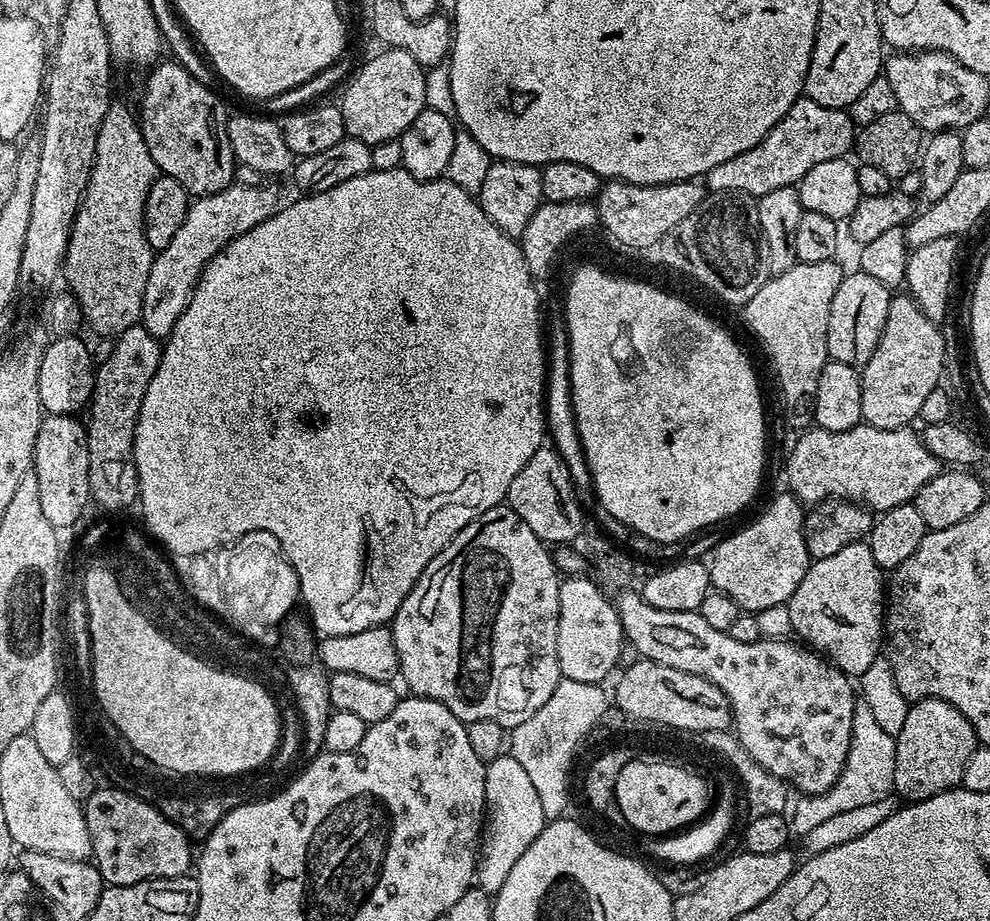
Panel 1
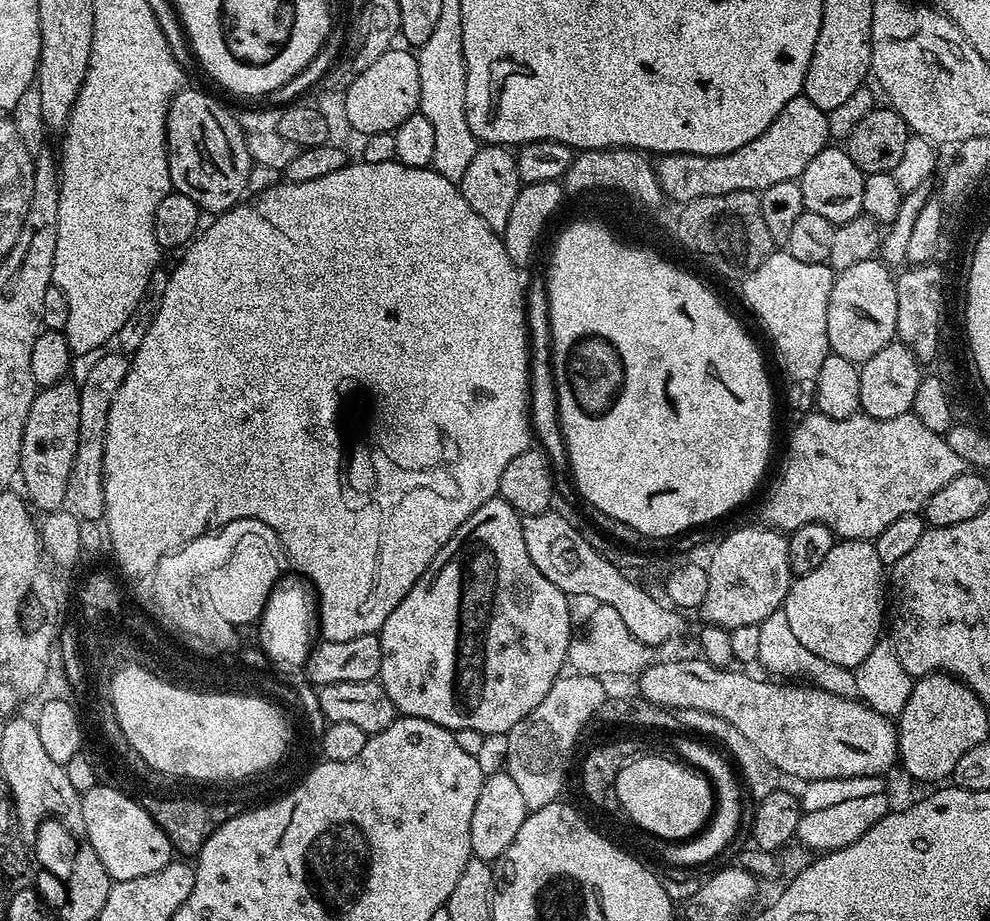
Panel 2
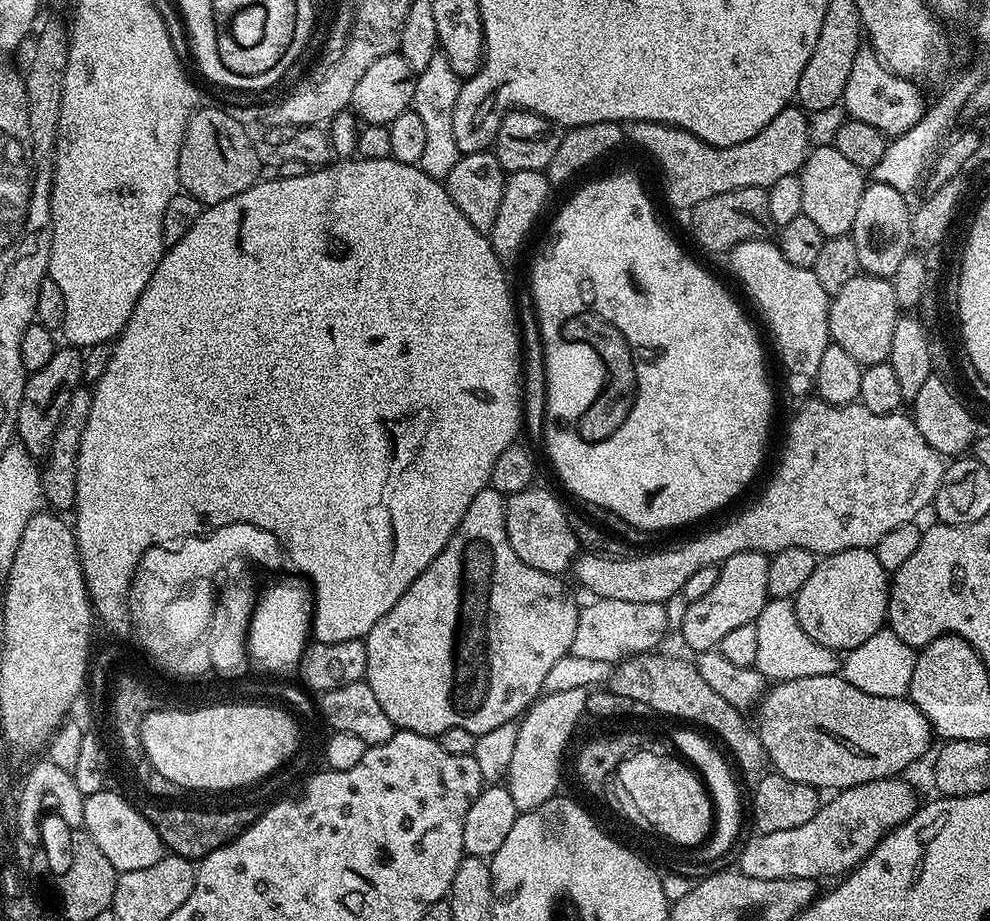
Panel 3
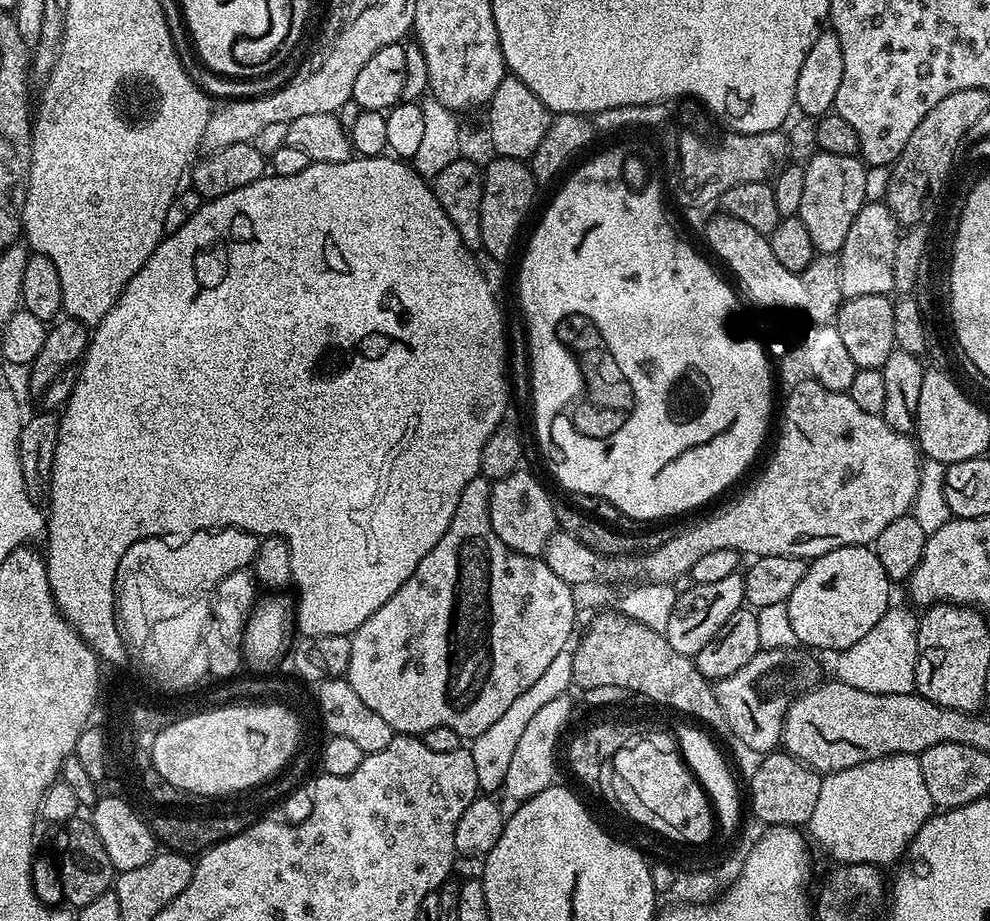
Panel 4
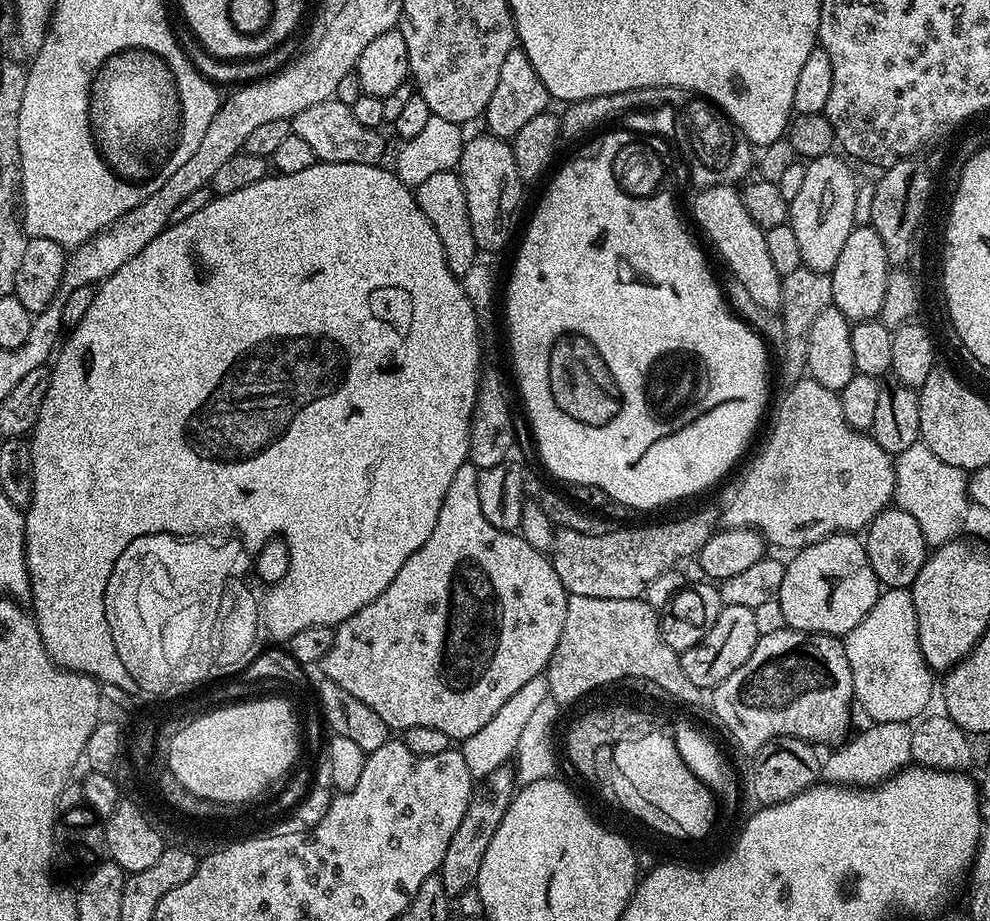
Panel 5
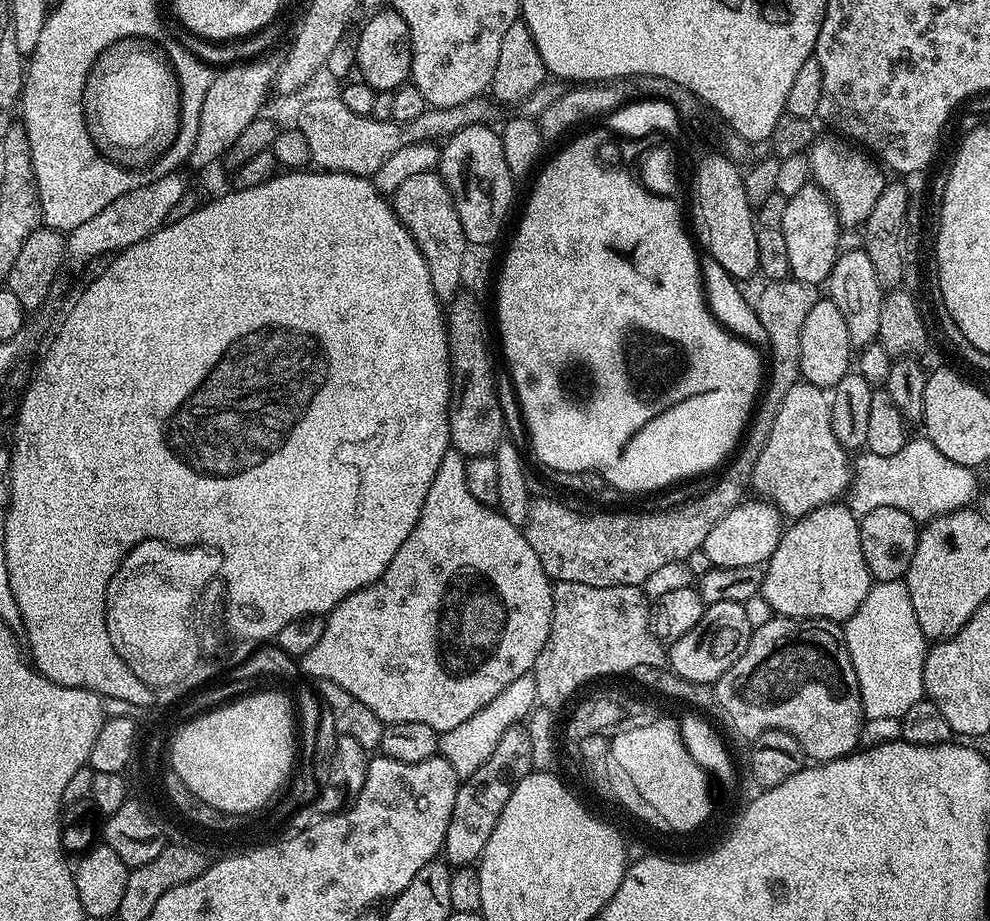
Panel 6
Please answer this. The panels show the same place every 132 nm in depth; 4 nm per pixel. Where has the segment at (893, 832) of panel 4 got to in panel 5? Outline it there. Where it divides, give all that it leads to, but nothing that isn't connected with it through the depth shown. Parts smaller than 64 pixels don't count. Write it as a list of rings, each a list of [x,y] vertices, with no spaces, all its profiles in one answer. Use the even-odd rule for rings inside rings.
[[[874,722],[839,745],[821,763],[821,777],[827,783],[851,787],[873,787],[907,767],[912,760],[910,745],[913,727],[902,722]]]

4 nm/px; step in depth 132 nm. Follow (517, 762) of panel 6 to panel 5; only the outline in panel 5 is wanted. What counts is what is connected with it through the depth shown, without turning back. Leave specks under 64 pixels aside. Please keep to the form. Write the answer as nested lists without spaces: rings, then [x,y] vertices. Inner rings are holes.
[[[511,763],[498,766],[475,785],[462,822],[458,822],[458,830],[454,830],[454,838],[450,838],[450,846],[446,846],[446,858],[442,858],[438,875],[442,878],[442,886],[450,898],[462,894],[462,890],[473,887],[478,878],[478,870],[482,870],[482,858],[486,858],[486,849],[490,846],[490,838],[494,838],[494,830],[502,822],[513,796],[518,791],[516,774]]]

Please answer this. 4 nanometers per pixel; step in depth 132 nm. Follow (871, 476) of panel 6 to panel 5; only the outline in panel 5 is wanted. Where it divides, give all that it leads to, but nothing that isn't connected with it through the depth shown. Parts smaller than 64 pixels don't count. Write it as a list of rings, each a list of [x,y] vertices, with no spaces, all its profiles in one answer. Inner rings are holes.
[[[917,441],[910,449],[900,452],[895,463],[895,505],[910,514],[919,524],[924,540],[929,546],[948,544],[957,536],[972,511],[968,497],[967,473],[963,469],[950,466],[940,458],[923,441]]]

